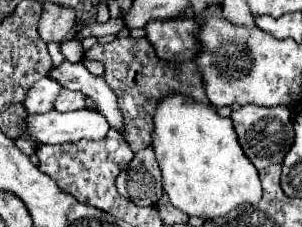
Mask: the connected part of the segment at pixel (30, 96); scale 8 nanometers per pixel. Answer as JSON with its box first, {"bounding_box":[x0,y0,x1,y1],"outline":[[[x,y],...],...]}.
{"bounding_box":[25,77,61,113],"outline":[[[51,77],[39,79],[25,97],[25,107],[29,113],[47,113],[53,109],[53,101],[57,101],[57,93],[61,91],[61,83]]]}

